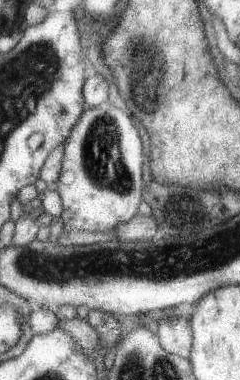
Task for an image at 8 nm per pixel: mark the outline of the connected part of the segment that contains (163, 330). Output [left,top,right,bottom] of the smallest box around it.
[157,317,192,360]

